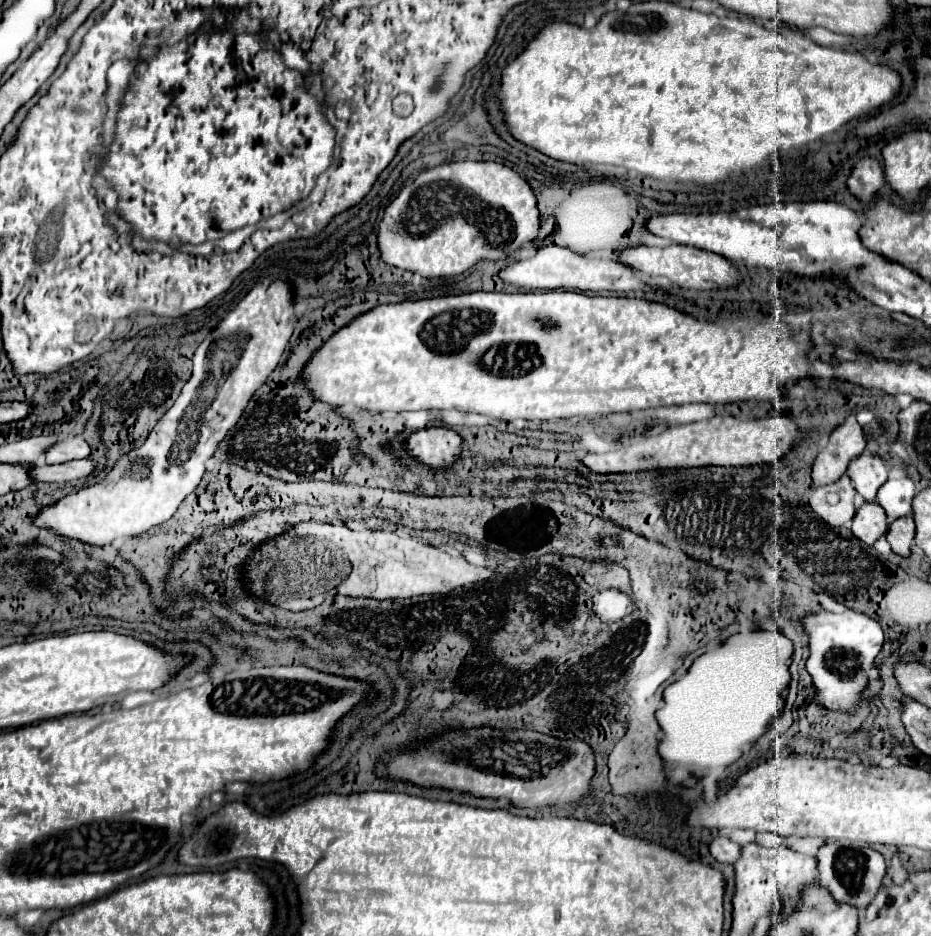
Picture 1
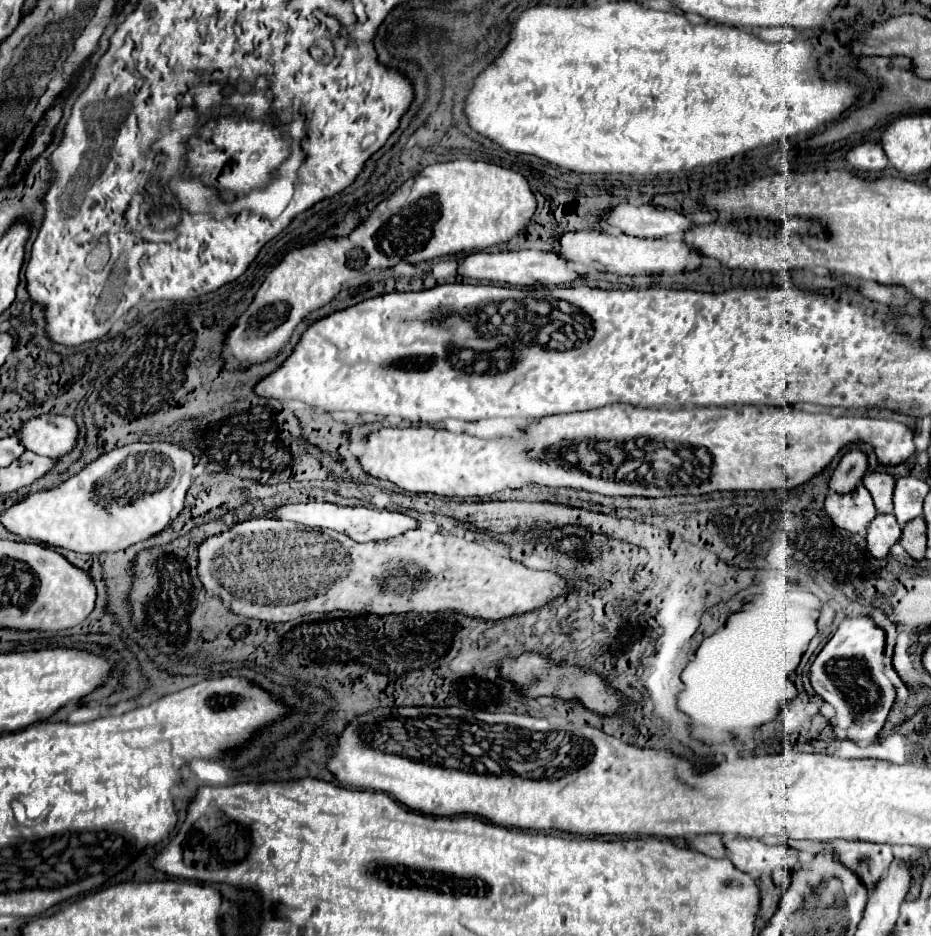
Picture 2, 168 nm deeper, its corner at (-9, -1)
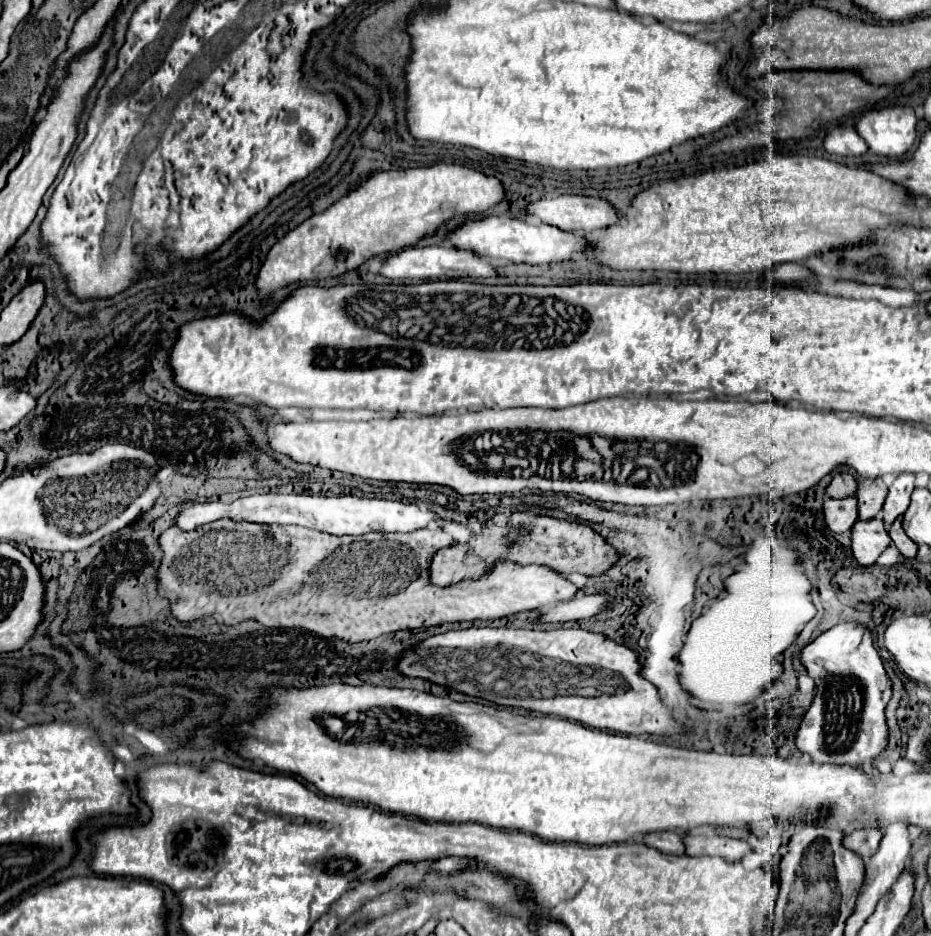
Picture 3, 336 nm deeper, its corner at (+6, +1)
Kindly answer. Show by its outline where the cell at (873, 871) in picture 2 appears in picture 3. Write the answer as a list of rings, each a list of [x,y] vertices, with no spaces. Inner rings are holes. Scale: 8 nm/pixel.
[[[851,831],[851,833],[845,833],[843,837],[843,845],[861,855],[863,861],[869,861],[871,855],[877,851],[879,847],[879,841],[881,841],[881,835],[883,831]]]

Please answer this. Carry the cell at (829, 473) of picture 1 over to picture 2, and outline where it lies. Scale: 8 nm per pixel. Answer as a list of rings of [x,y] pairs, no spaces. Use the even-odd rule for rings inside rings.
[[[848,451],[830,477],[830,489],[836,493],[852,493],[864,479],[868,461],[862,451]]]

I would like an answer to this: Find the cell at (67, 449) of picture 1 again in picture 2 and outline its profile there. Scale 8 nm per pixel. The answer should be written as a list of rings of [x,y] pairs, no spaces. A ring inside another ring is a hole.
[[[40,415],[38,419],[22,421],[18,429],[20,443],[38,455],[58,459],[66,455],[76,443],[78,427],[72,417],[66,415]]]

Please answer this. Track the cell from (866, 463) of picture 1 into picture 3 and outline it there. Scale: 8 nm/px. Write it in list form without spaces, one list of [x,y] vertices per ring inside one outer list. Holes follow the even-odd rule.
[[[873,479],[867,487],[857,489],[857,499],[859,499],[859,519],[873,519],[887,497],[887,485],[881,479]]]

